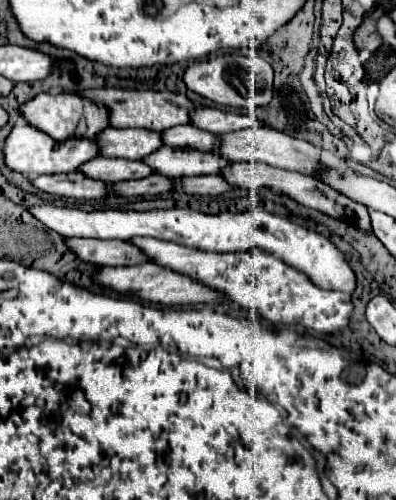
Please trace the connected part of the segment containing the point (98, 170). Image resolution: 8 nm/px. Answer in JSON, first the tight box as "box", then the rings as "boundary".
{"box":[80,157,154,183],"boundary":[[[112,157],[92,159],[90,163],[84,163],[80,171],[90,179],[100,179],[106,183],[144,179],[154,173],[154,169],[142,161],[126,161],[126,159],[112,159]]]}

